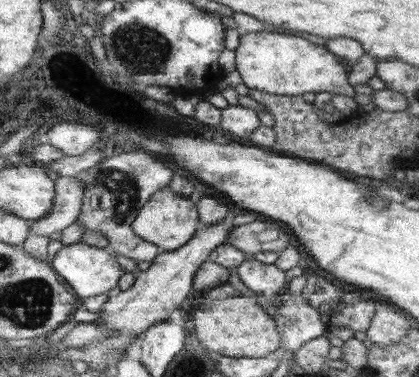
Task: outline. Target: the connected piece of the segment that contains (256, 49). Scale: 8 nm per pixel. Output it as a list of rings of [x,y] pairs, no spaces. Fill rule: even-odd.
[[[247,32],[239,35],[239,45],[235,50],[237,71],[249,89],[266,91],[273,95],[300,96],[303,93],[321,93],[327,91],[334,95],[355,97],[355,87],[349,85],[349,70],[342,58],[335,55],[325,45],[311,43],[309,39],[268,32]]]

